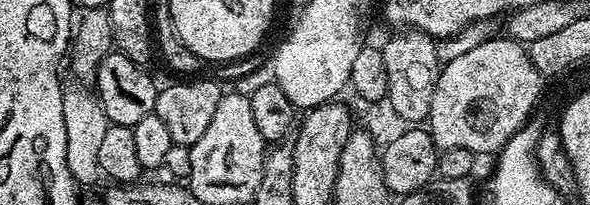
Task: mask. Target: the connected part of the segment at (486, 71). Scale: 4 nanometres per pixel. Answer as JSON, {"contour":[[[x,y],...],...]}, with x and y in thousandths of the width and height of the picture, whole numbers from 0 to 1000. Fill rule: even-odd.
{"contour":[[[859,176],[825,185],[822,205],[810,215],[810,234],[797,234],[797,254],[751,307],[742,410],[736,429],[736,493],[729,507],[722,580],[724,629],[747,737],[790,722],[808,761],[839,756],[861,712],[868,654],[888,605],[888,556],[897,556],[908,439],[908,337],[893,239]]]}

